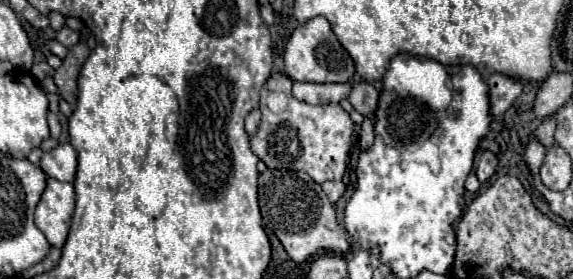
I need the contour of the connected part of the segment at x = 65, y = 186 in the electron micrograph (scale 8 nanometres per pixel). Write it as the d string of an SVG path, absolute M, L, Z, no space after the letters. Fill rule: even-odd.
M48 178L48 186L40 198L40 204L36 206L34 222L46 236L46 240L62 248L75 208L75 189L70 182L60 182L56 178Z

